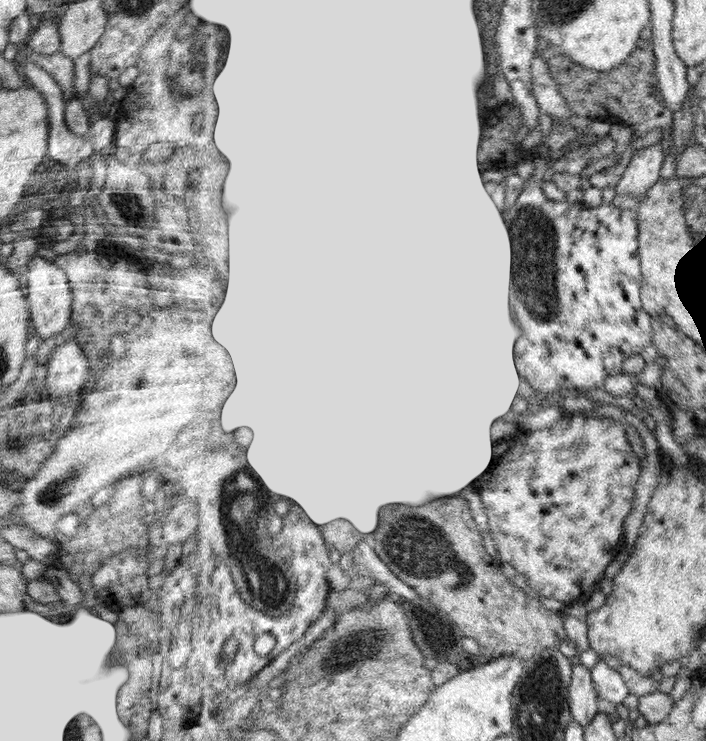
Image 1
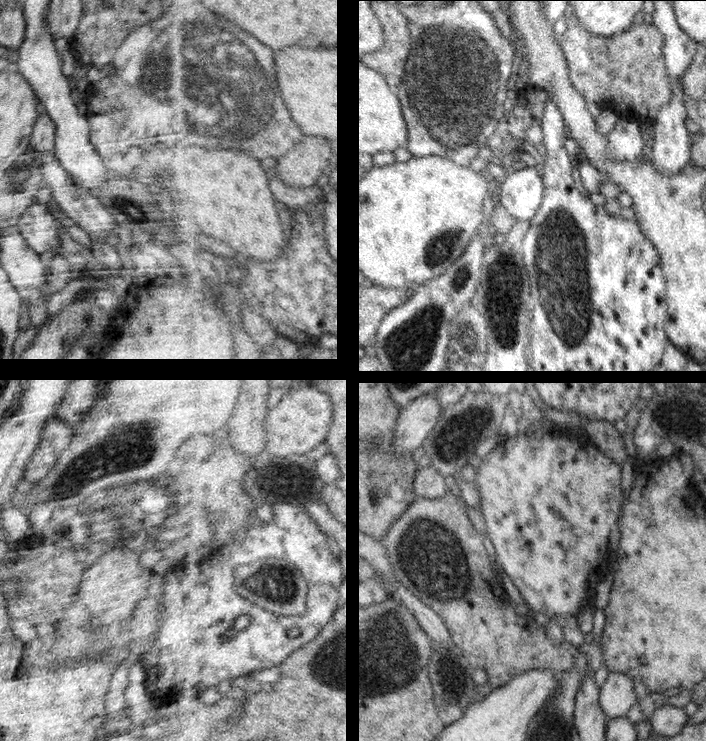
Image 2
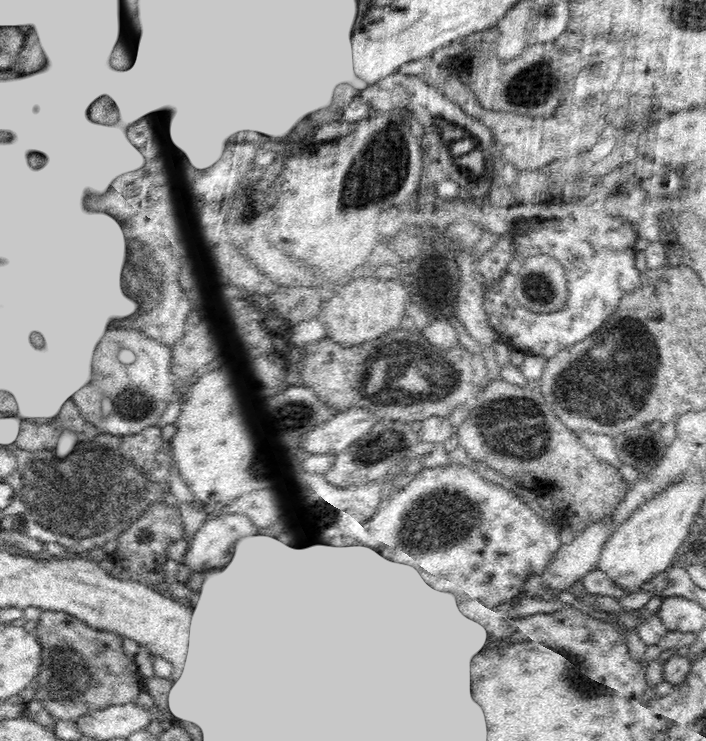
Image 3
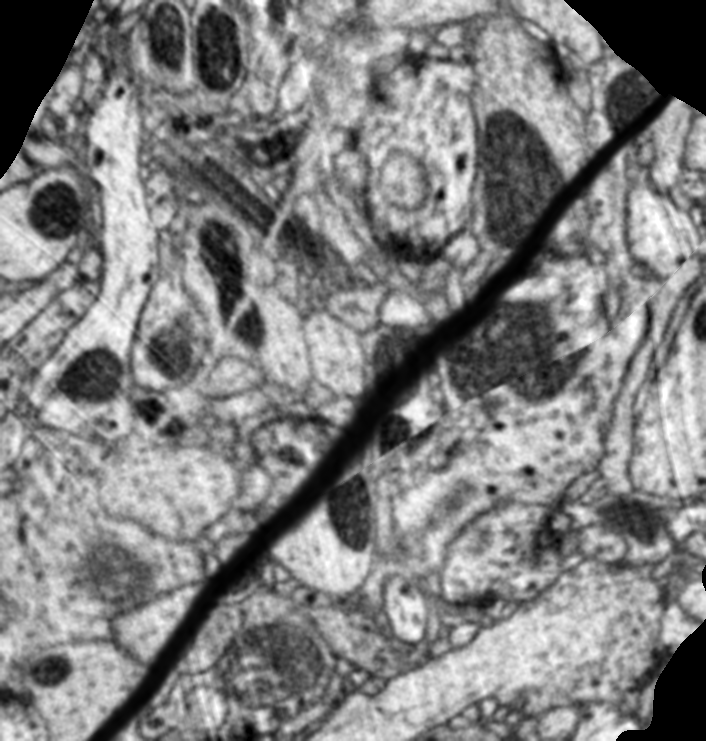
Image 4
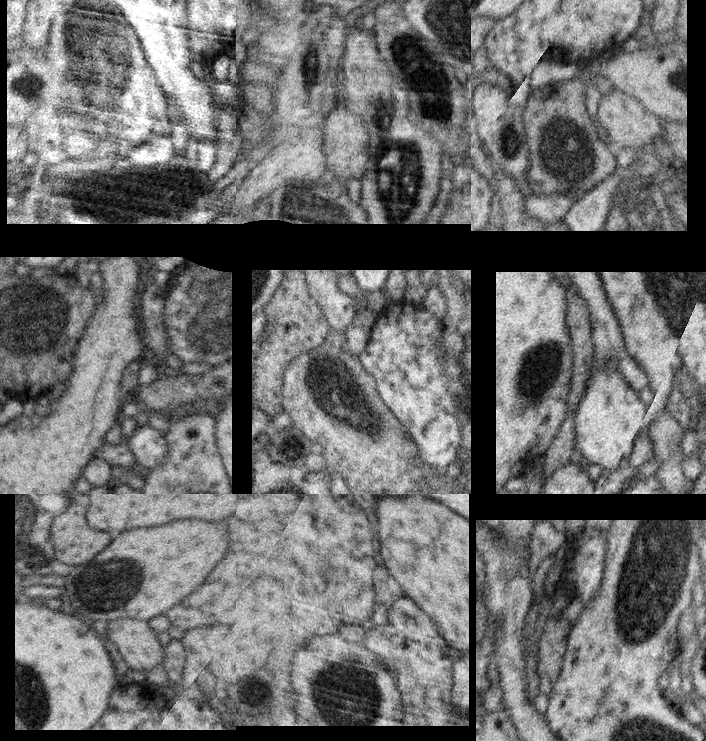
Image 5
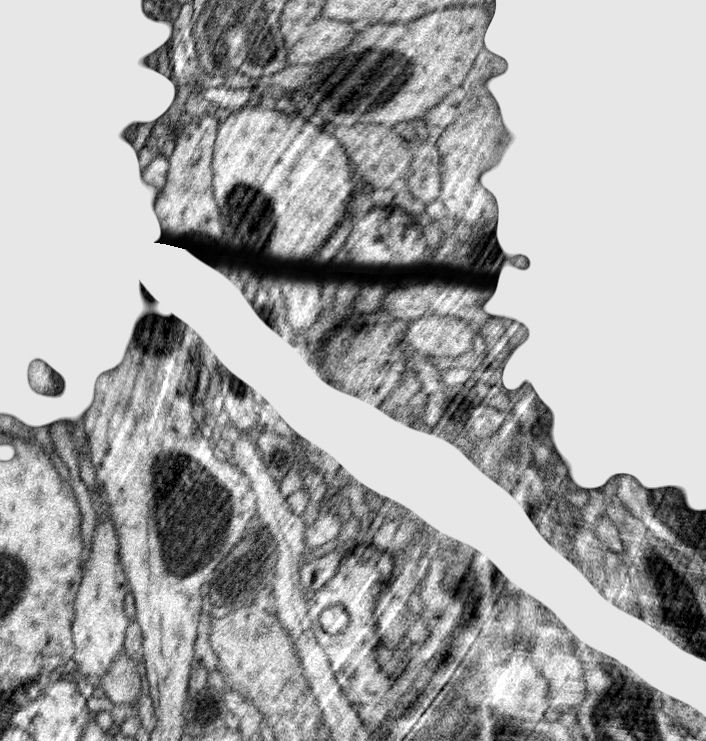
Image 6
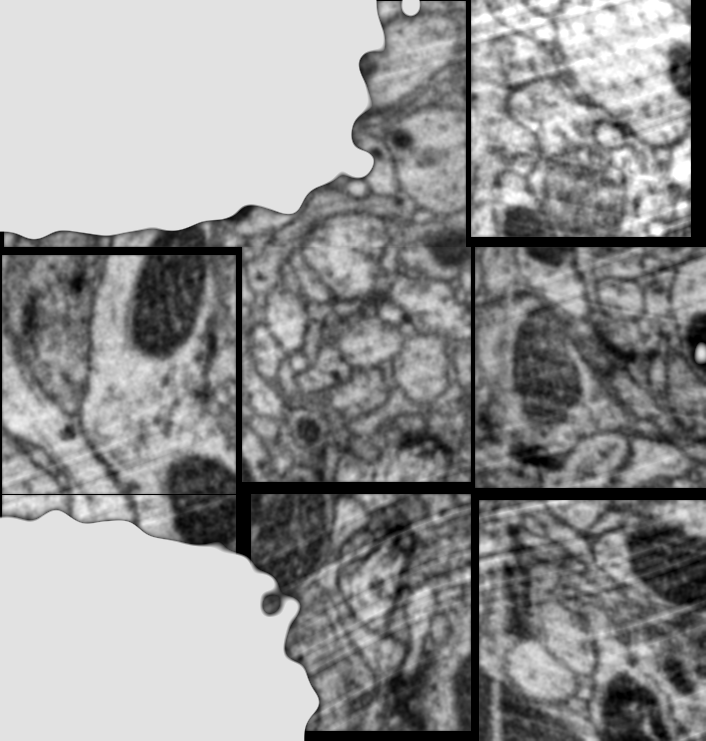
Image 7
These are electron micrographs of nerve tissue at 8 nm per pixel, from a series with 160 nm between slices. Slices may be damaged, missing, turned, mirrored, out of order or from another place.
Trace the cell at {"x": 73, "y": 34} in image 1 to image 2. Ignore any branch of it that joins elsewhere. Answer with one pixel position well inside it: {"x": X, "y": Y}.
{"x": 61, "y": 9}

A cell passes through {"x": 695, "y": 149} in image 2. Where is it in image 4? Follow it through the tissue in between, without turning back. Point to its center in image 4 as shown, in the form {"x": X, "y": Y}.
{"x": 558, "y": 723}

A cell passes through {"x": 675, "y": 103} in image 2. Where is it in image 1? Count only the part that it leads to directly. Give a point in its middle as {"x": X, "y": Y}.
{"x": 641, "y": 174}

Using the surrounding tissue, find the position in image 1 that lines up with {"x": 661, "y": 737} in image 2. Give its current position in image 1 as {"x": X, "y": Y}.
{"x": 646, "y": 727}

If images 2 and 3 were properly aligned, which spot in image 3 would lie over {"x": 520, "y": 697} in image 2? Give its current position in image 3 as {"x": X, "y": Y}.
{"x": 648, "y": 511}

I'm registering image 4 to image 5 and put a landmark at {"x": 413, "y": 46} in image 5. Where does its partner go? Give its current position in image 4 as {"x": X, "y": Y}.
{"x": 214, "y": 63}

